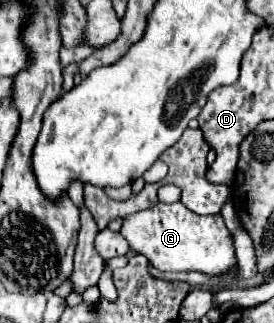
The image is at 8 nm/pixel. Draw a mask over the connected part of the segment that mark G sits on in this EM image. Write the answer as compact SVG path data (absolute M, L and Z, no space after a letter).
M181 202L173 204L157 204L151 210L141 210L125 218L125 224L121 228L123 238L129 242L133 252L143 254L157 270L163 272L201 272L207 274L209 278L219 278L227 272L235 272L239 276L237 260L235 260L235 250L233 250L233 238L229 230L225 228L225 222L221 216L197 216L191 210L187 210Z

